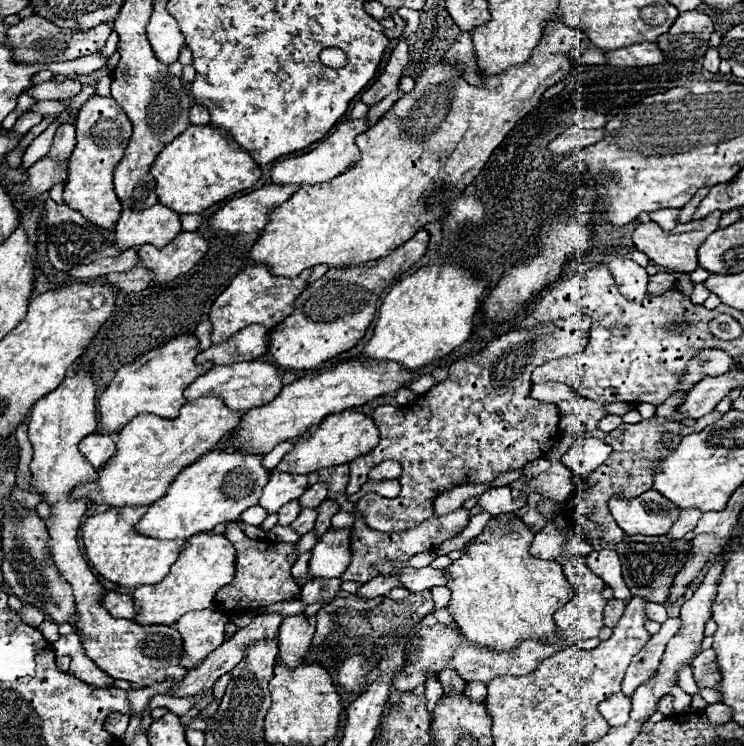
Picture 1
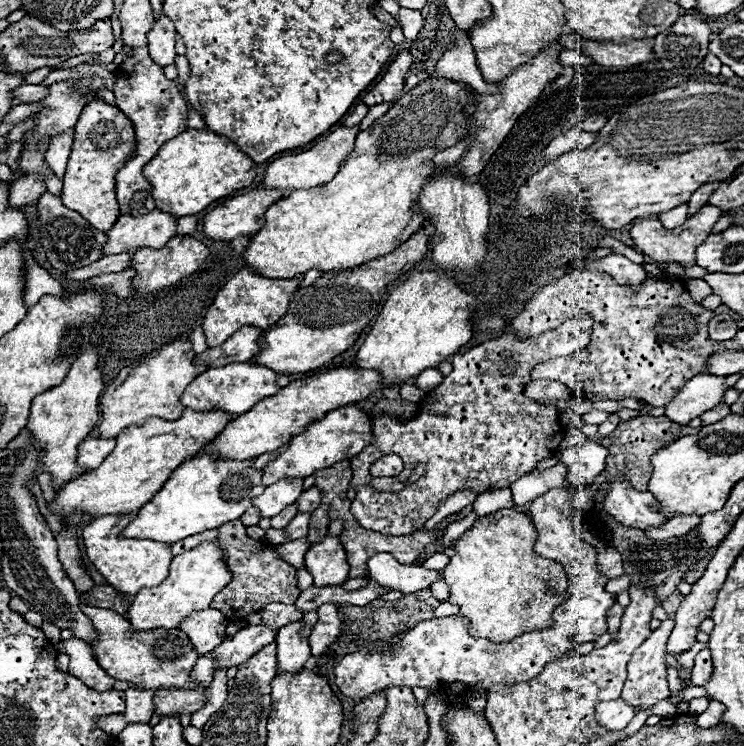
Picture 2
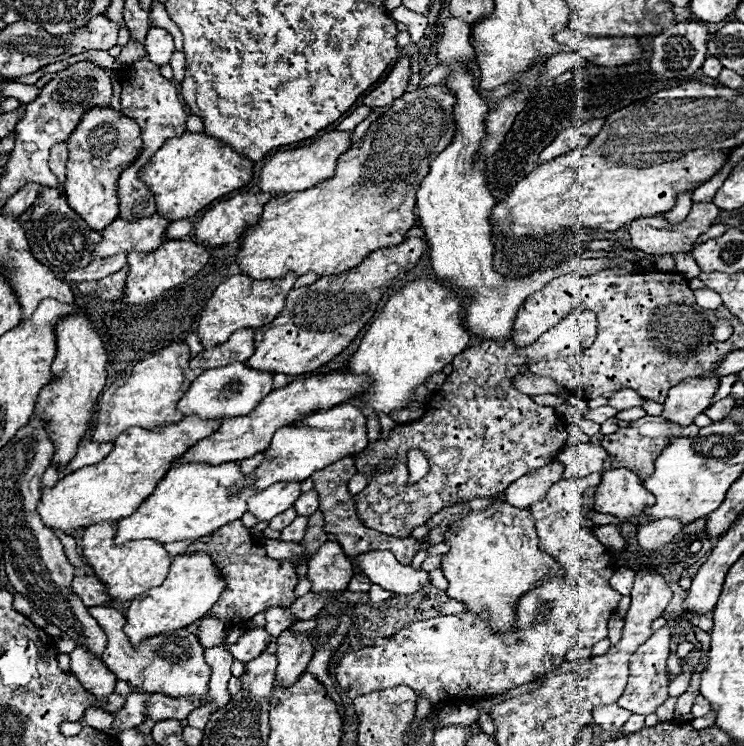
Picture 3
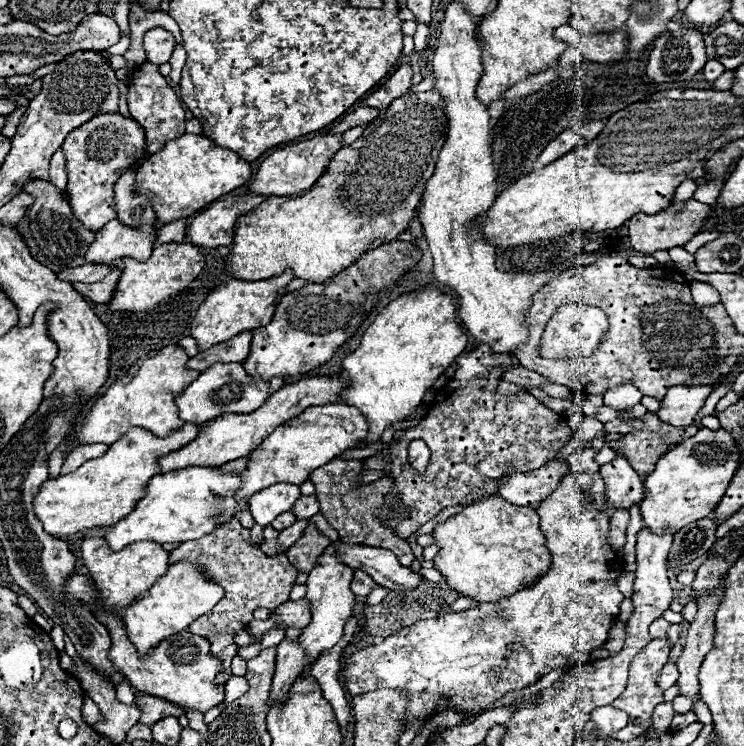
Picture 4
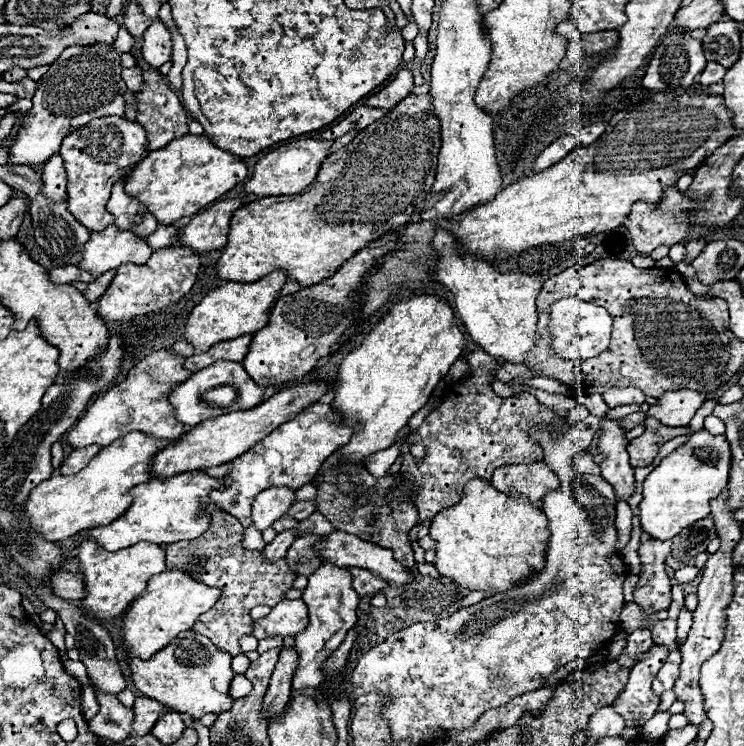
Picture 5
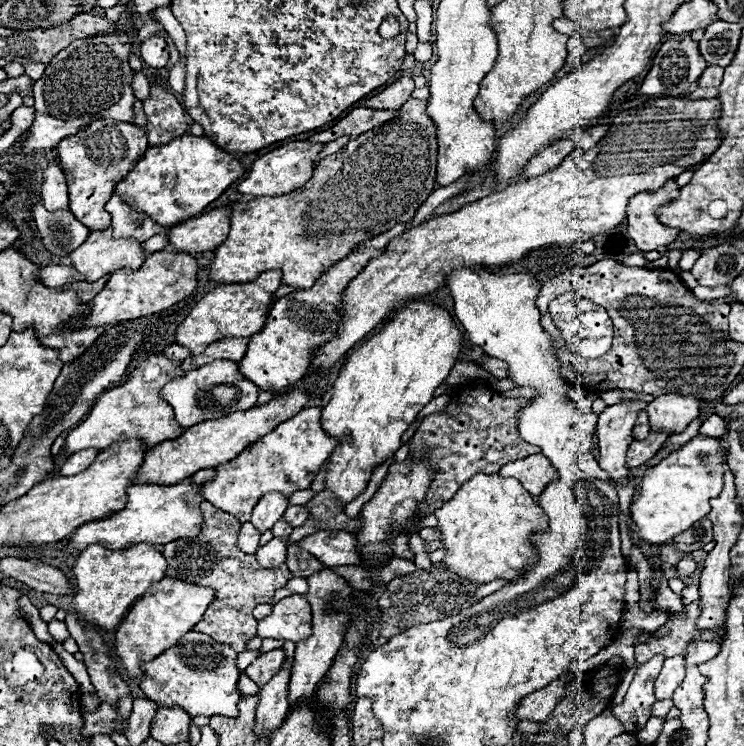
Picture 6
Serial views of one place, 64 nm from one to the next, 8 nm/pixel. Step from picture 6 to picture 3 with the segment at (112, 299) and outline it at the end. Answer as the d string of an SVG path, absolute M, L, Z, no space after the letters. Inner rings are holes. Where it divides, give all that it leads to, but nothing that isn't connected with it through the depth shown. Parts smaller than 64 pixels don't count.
M168 240L148 254L130 252L128 254L130 274L126 278L126 296L122 300L130 304L148 304L148 300L154 300L156 296L166 292L166 288L174 288L176 284L182 284L182 280L188 280L190 276L198 274L206 262L208 262L206 248L192 240Z

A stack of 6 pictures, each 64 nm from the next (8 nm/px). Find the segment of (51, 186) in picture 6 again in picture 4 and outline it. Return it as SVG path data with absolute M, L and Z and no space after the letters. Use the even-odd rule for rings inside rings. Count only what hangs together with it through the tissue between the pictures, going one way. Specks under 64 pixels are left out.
M58 148L56 152L54 152L54 156L52 156L52 162L50 162L50 174L52 174L52 178L50 178L50 182L56 186L56 188L66 188L66 168L64 168L64 152L62 152L62 148Z

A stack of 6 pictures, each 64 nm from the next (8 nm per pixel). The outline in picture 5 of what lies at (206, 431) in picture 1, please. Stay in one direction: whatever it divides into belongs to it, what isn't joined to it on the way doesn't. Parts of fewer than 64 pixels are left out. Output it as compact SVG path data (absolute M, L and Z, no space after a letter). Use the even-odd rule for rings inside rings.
M134 430L120 440L114 440L114 444L106 446L78 474L52 474L50 480L44 480L42 484L38 484L38 488L34 488L26 502L30 524L34 528L40 528L42 536L50 542L70 538L76 532L94 528L98 524L110 524L110 520L116 520L130 508L130 488L150 480L152 458L174 442L178 442L178 438L160 440Z

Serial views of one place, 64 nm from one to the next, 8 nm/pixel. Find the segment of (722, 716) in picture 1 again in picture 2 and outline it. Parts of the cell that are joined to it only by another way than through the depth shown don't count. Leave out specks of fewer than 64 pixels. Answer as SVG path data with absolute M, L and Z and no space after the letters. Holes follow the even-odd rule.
M712 700L710 706L708 706L708 710L696 718L696 724L698 724L700 728L712 728L712 726L716 726L716 724L722 724L722 712L724 712L724 710L726 710L724 704L718 704L718 702Z

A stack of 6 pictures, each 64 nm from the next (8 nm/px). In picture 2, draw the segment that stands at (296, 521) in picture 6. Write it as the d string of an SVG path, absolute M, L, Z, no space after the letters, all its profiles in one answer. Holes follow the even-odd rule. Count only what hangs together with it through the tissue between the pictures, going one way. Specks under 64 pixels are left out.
M312 486L302 492L302 496L296 500L296 506L300 512L314 512L322 502L322 490L318 486Z

